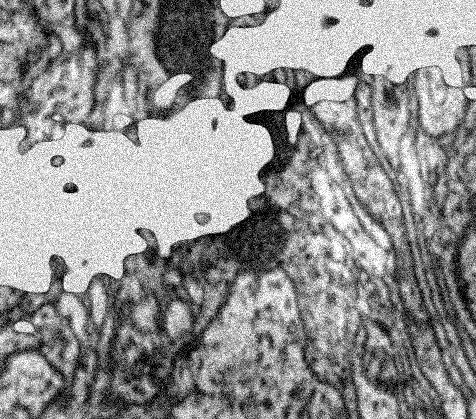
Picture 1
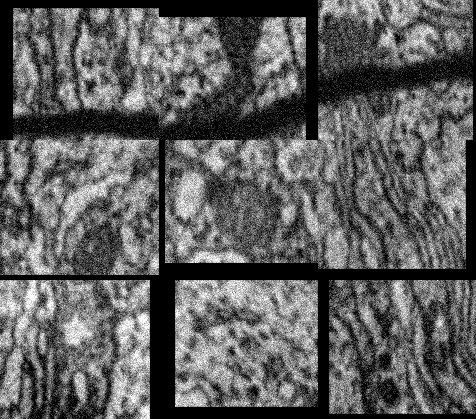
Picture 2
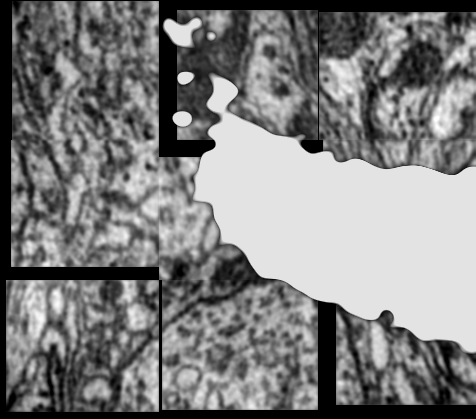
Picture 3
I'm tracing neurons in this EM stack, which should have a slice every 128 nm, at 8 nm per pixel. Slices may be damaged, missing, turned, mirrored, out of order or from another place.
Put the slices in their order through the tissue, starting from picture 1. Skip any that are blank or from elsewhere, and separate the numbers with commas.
1, 3, 2

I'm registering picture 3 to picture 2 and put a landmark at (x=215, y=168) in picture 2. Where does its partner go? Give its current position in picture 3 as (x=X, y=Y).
(x=202, y=255)

